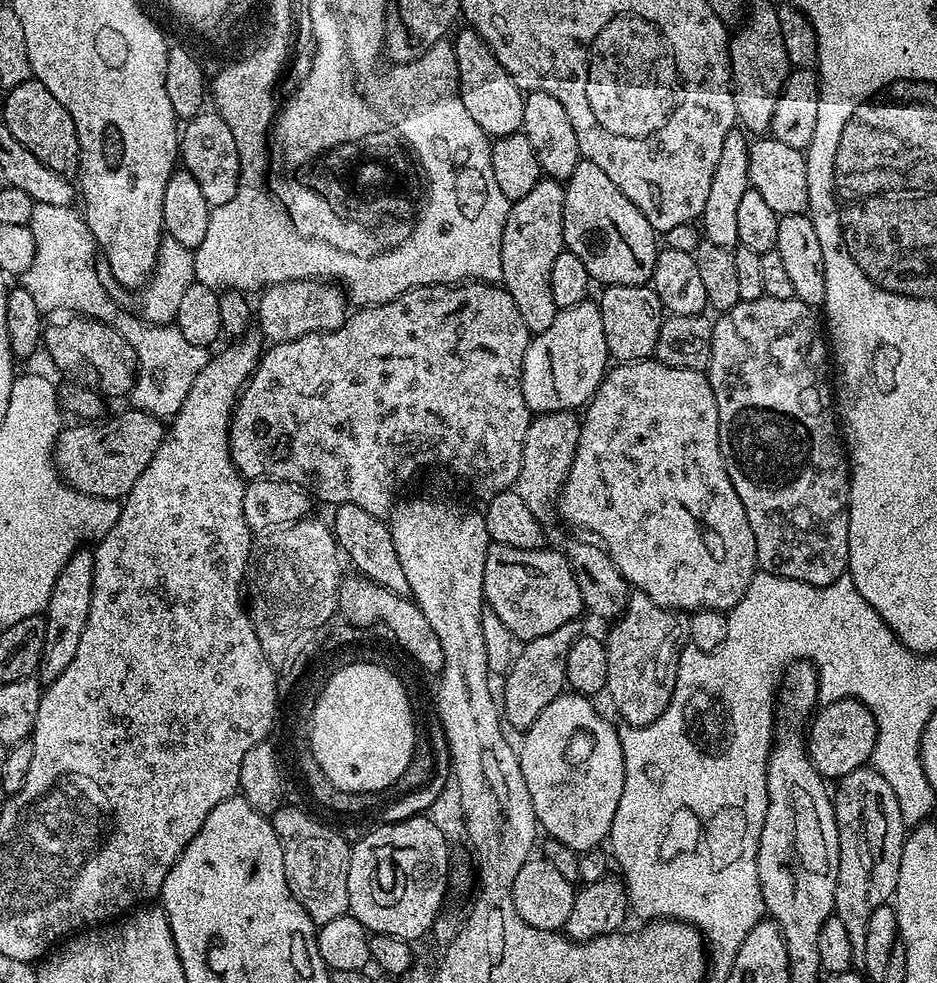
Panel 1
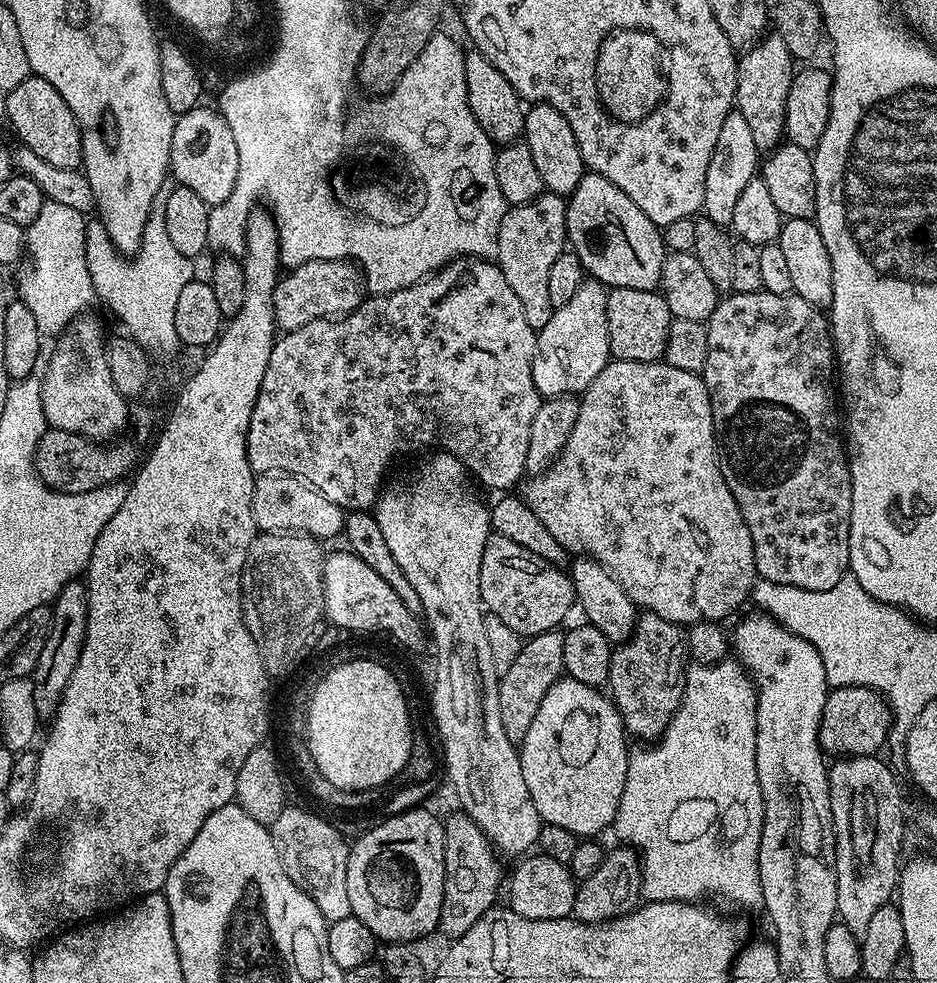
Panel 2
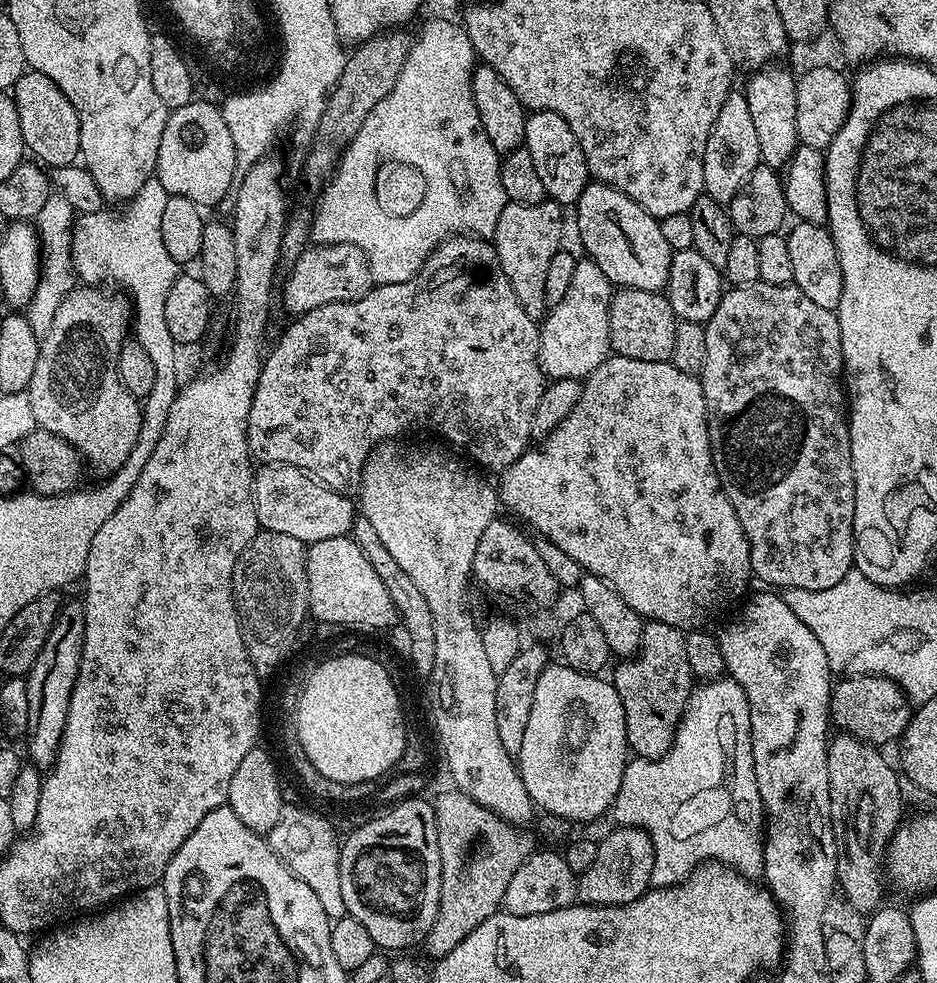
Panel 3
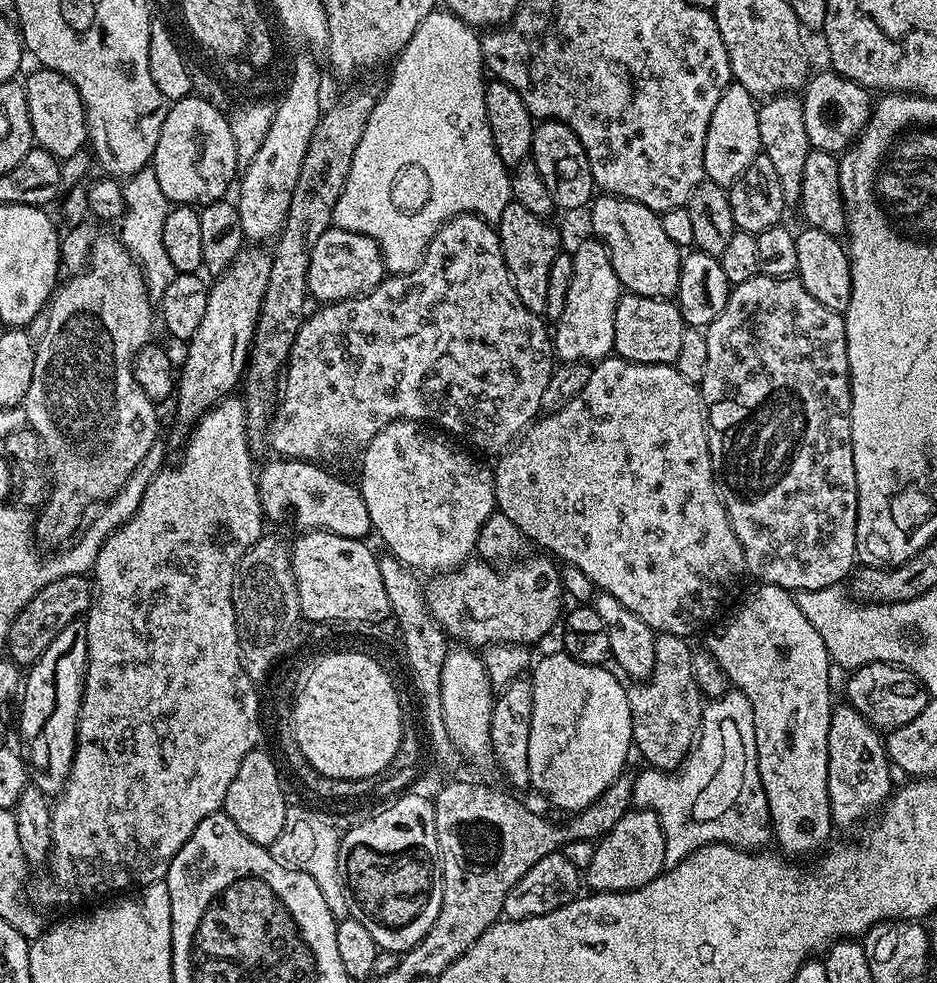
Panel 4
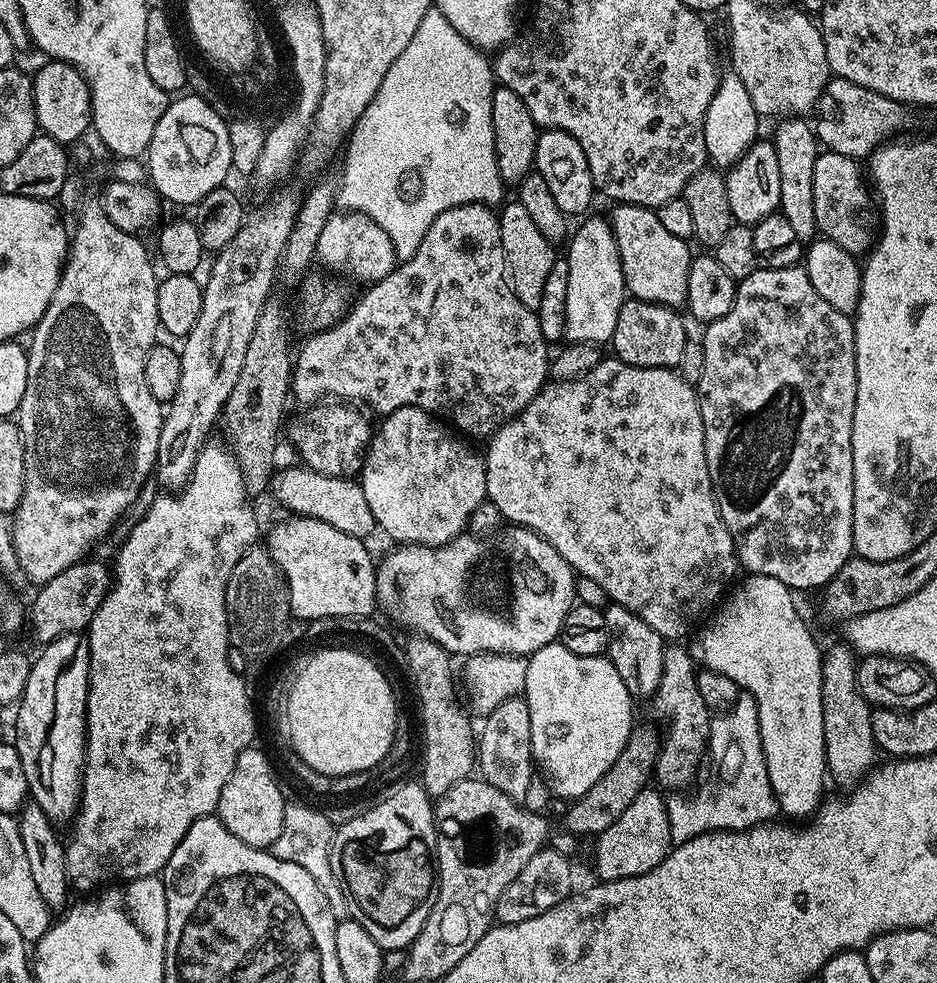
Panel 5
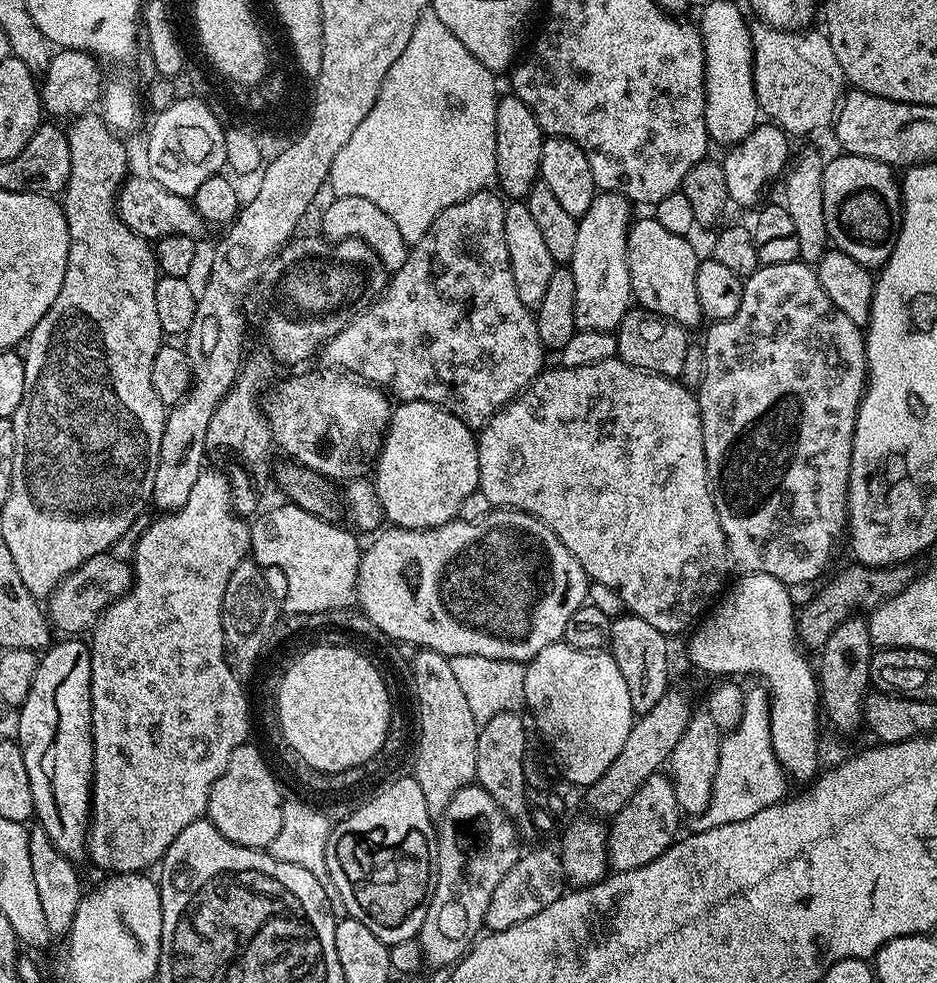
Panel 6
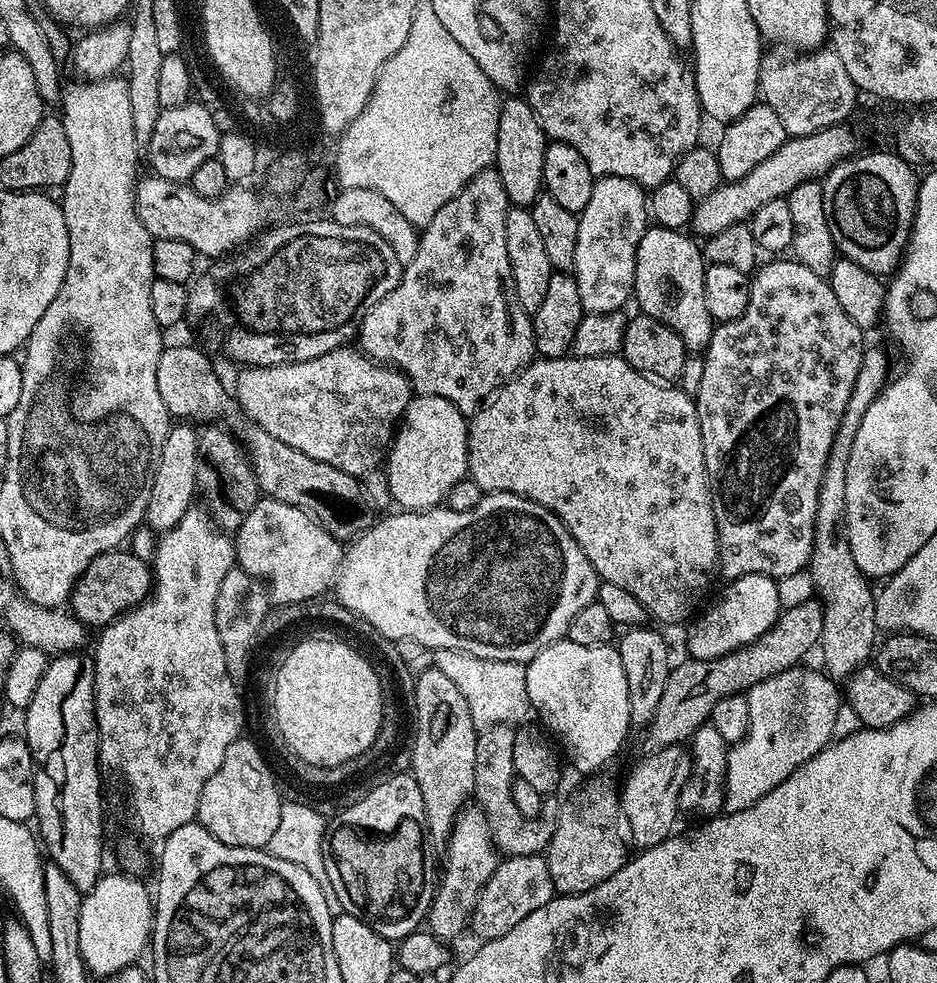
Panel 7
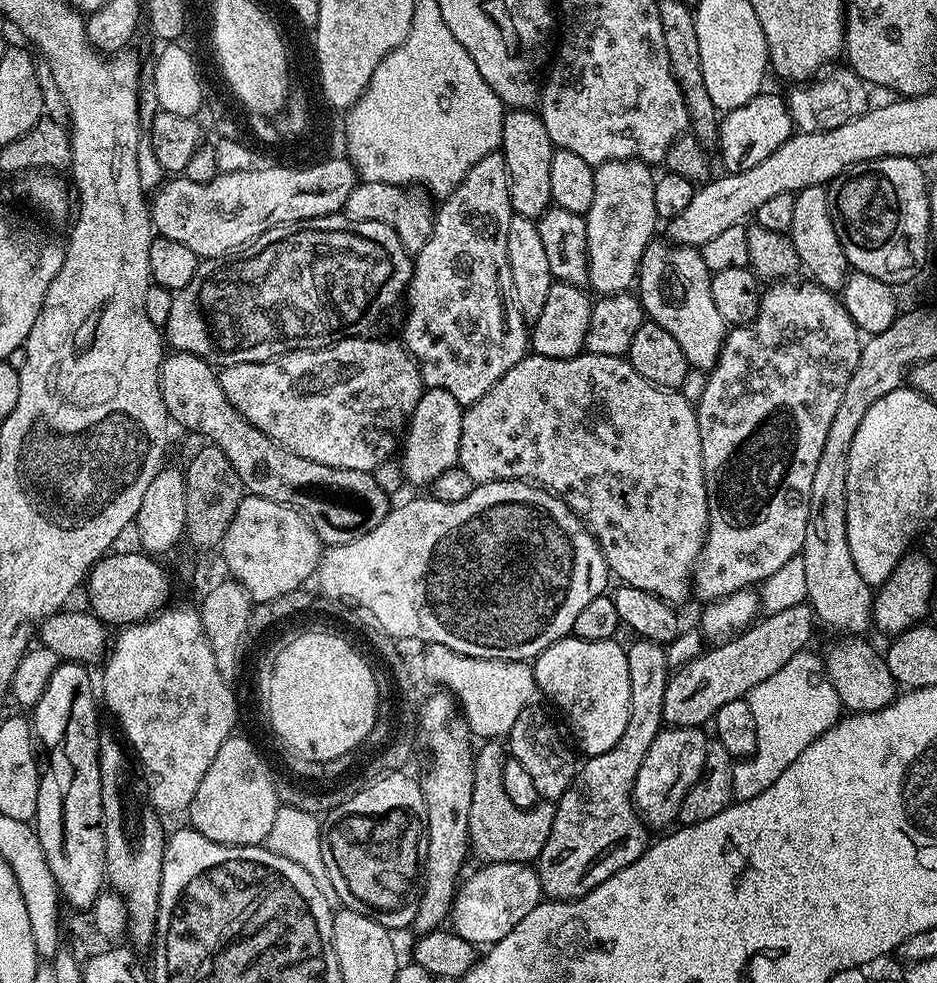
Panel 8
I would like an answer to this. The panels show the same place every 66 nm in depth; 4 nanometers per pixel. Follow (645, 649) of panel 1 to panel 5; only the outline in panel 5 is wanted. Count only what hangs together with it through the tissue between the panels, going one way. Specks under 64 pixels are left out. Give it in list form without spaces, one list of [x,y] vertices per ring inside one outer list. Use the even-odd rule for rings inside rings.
[[[668,646],[662,658],[662,682],[650,698],[650,705],[668,724],[668,733],[663,733],[660,751],[654,769],[654,780],[661,789],[684,790],[696,776],[700,763],[706,760],[708,752],[708,731],[712,725],[712,716],[702,694],[698,691],[696,673],[698,665],[687,647]],[[658,783],[660,784],[658,784]],[[664,787],[664,788],[663,788]]]

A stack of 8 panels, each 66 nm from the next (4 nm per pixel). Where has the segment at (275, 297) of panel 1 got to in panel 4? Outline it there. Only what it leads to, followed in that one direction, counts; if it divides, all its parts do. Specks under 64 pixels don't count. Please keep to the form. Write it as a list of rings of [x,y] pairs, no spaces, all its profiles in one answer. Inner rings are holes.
[[[335,226],[326,230],[314,245],[308,267],[308,296],[319,302],[350,300],[374,290],[386,278],[380,247],[366,234]]]

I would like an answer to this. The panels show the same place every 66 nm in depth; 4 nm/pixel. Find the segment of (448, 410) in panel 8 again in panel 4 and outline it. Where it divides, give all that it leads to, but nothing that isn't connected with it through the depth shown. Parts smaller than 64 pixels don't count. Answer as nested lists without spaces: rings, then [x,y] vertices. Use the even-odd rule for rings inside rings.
[[[419,420],[390,422],[390,426],[378,430],[362,449],[364,457],[360,460],[358,487],[366,502],[366,510],[370,510],[375,535],[384,539],[384,548],[389,553],[413,570],[443,574],[460,567],[473,555],[482,522],[497,511],[493,469],[483,468],[471,456],[471,451],[463,450],[468,451],[443,431]]]

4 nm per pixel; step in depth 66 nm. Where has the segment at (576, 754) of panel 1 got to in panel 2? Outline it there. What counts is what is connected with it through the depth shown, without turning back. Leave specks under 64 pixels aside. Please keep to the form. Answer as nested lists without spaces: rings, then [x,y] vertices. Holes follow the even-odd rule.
[[[571,678],[555,680],[550,690],[546,690],[538,706],[538,714],[534,714],[534,722],[530,722],[530,730],[522,734],[521,740],[524,741],[519,741],[518,751],[522,778],[526,778],[526,790],[532,801],[537,806],[544,806],[548,800],[548,780],[552,780],[553,802],[564,804],[569,800],[572,804],[581,804],[582,807],[588,808],[588,820],[580,820],[575,824],[564,817],[552,816],[550,822],[554,826],[562,826],[562,830],[572,830],[578,838],[599,837],[601,835],[599,832],[607,824],[609,827],[615,821],[618,802],[626,786],[630,744],[627,744],[629,741],[626,739],[624,719],[620,717],[620,711],[616,709],[616,705],[600,688],[592,688],[589,684],[583,684]],[[564,776],[573,776],[572,789],[569,792],[568,780]]]

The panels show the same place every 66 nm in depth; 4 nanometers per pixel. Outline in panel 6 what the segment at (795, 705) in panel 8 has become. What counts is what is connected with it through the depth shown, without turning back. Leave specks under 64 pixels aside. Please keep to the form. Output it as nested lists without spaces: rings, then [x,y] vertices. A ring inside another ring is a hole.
[[[749,687],[744,693],[742,722],[723,737],[728,743],[728,824],[742,822],[742,818],[754,818],[758,810],[766,810],[766,806],[785,799],[789,791],[789,777],[772,749],[770,697],[763,687],[756,687]]]

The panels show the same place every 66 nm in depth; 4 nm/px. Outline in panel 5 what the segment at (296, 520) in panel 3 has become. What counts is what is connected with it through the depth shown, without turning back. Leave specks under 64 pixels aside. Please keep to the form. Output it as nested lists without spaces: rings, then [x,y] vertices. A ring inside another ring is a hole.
[[[307,466],[299,467],[281,467],[273,475],[270,485],[270,496],[273,496],[282,507],[289,508],[289,513],[321,520],[334,526],[334,530],[342,530],[342,534],[351,536],[368,538],[372,531],[377,531],[376,519],[374,514],[370,514],[370,506],[366,502],[366,494],[362,494],[359,479],[327,476]]]

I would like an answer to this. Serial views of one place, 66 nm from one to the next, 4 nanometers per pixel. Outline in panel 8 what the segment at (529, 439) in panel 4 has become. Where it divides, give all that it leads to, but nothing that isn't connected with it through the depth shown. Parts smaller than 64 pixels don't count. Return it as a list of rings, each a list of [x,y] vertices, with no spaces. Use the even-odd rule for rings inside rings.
[[[585,351],[583,354],[559,360],[529,354],[514,365],[482,398],[464,408],[462,418],[462,438],[458,446],[460,455],[458,467],[470,474],[473,485],[484,484],[487,480],[526,480],[547,492],[554,492],[563,498],[570,510],[580,517],[593,538],[598,542],[602,554],[608,563],[608,571],[613,577],[620,579],[621,585],[637,588],[643,592],[653,592],[670,605],[680,606],[692,592],[692,569],[696,567],[696,559],[704,545],[708,533],[708,499],[706,498],[706,478],[702,466],[702,438],[698,430],[696,409],[679,390],[659,388],[652,384],[627,358],[623,356],[607,356]]]

